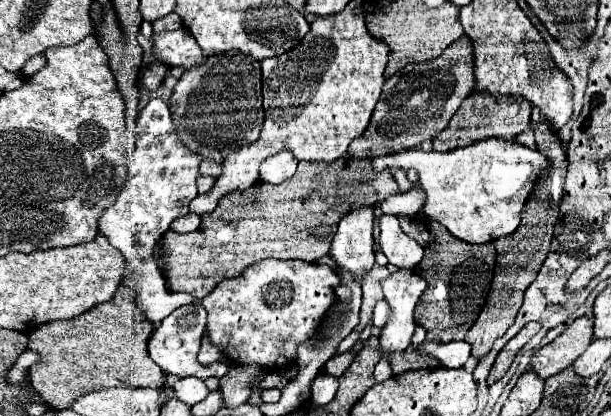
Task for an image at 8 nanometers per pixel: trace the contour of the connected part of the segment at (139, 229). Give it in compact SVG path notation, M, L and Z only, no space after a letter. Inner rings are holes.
M150 99L148 105L140 111L136 133L138 143L132 159L128 161L128 181L116 203L102 213L98 229L102 235L108 237L110 245L122 251L129 278L134 282L134 299L138 309L142 311L144 321L158 325L174 309L194 301L190 295L168 291L166 281L154 259L154 247L168 231L170 223L188 213L188 203L198 193L196 177L202 157L192 153L180 141L172 123L172 113L162 99Z

